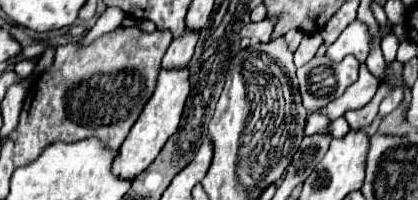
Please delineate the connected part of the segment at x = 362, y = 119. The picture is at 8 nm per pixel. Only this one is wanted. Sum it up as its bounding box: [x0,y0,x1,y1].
[344,84,388,130]

